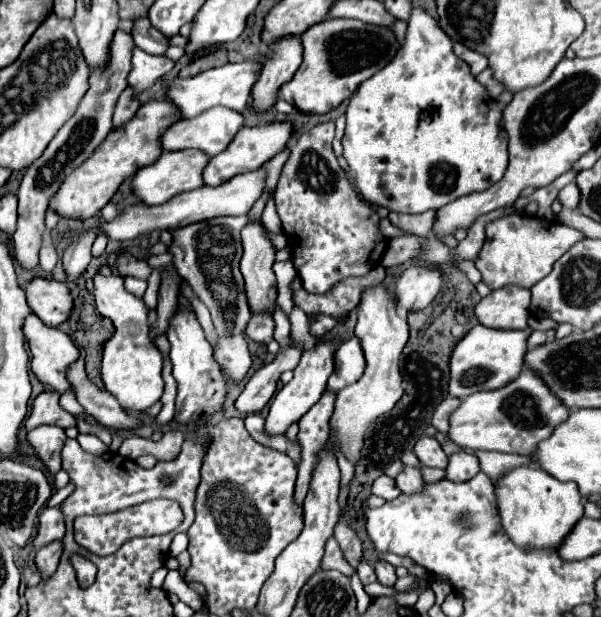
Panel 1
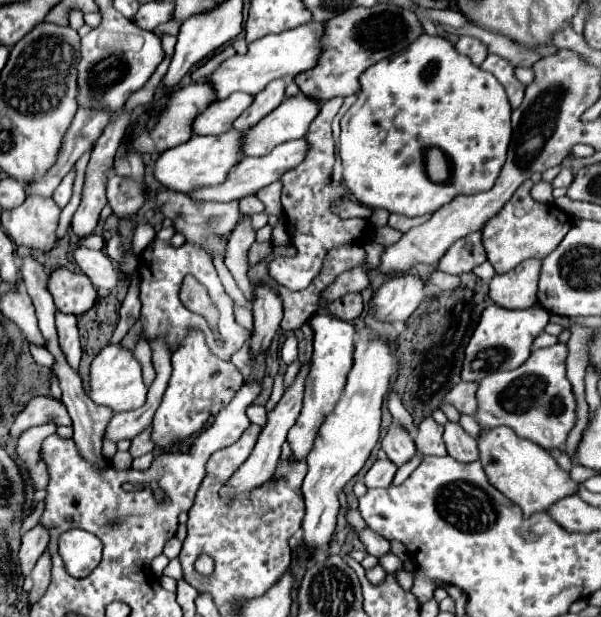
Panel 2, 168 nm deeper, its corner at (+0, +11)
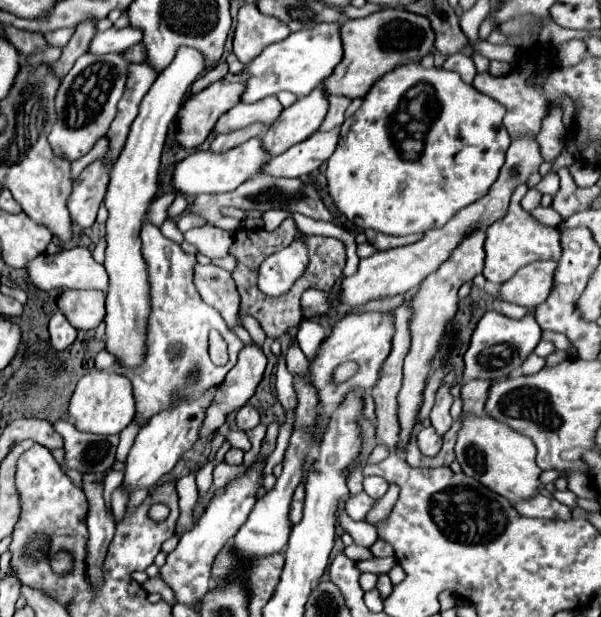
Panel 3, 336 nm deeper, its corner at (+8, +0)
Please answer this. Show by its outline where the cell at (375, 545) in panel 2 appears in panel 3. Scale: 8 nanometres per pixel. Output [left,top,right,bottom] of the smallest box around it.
[339,512,377,548]

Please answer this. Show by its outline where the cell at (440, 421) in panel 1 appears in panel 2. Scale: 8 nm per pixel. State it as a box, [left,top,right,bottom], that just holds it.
[445,381,479,415]

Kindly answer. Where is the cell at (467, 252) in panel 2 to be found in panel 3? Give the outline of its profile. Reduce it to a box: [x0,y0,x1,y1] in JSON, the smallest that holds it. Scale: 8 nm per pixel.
[397,232,485,446]

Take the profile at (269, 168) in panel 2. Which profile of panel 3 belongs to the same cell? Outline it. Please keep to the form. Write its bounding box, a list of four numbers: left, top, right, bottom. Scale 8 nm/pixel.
[261,128,339,178]

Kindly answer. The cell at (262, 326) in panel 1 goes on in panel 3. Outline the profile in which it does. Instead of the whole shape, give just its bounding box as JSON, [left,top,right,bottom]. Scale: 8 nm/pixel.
[184,226,233,259]

